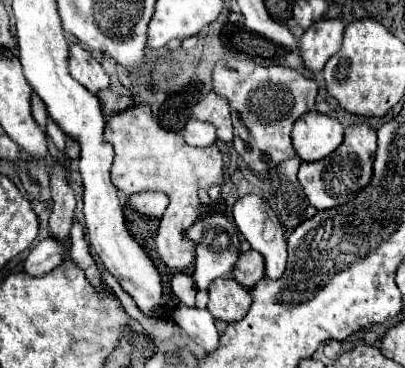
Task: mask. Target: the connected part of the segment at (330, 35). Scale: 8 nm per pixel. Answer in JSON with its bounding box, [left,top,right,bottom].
[300,19,344,71]

